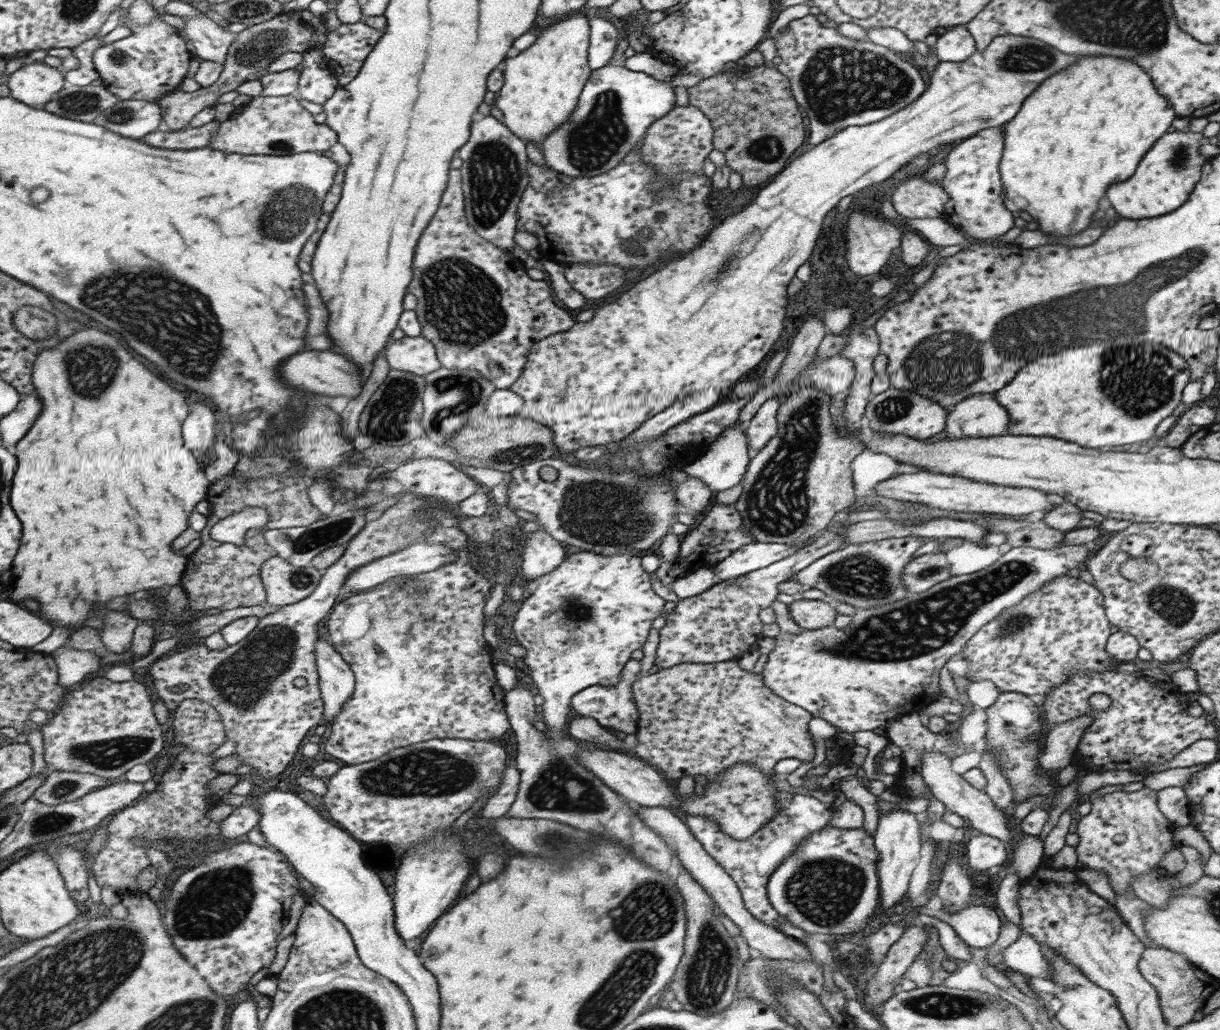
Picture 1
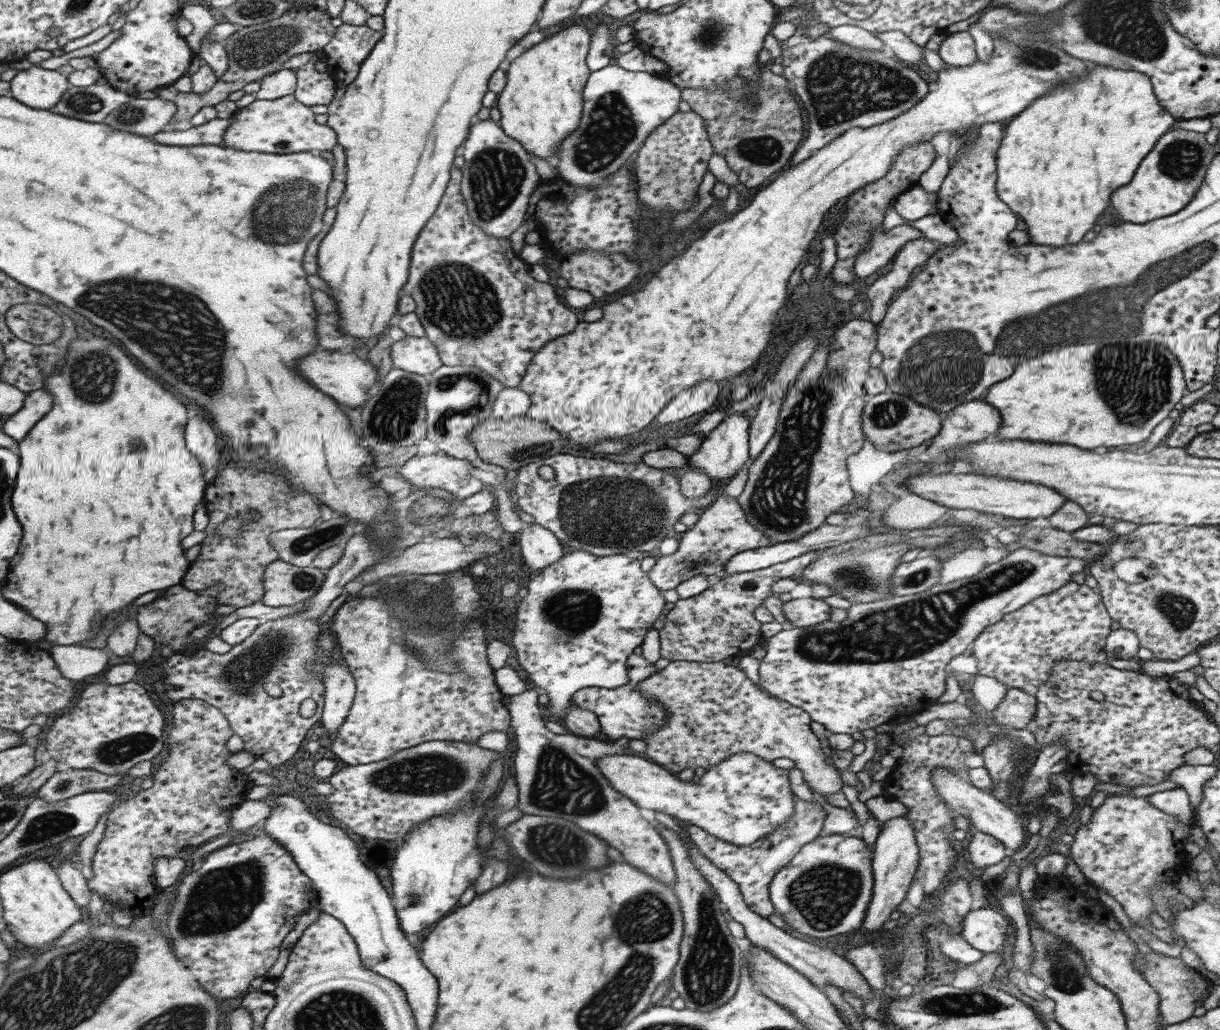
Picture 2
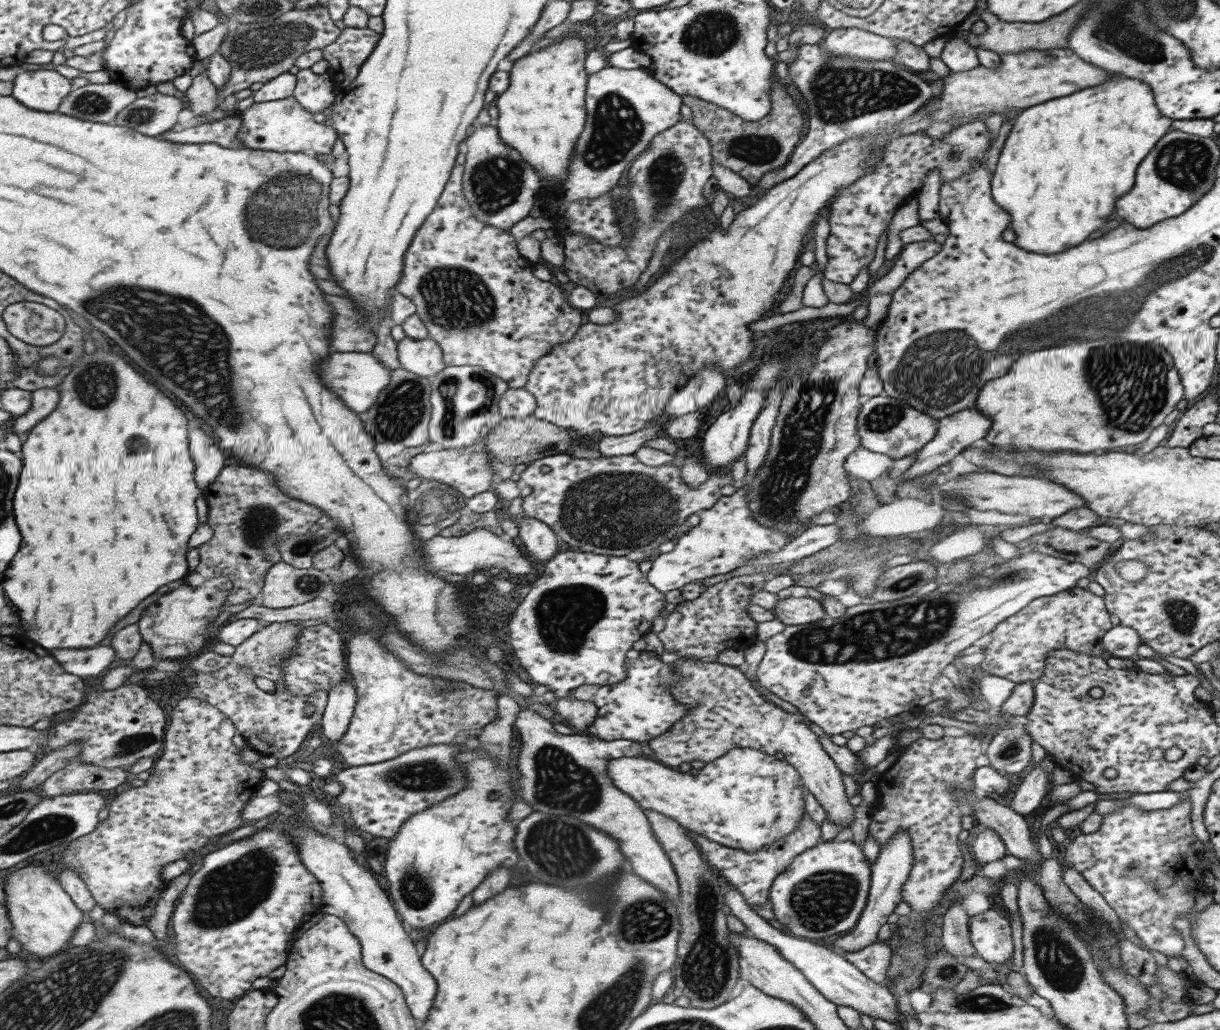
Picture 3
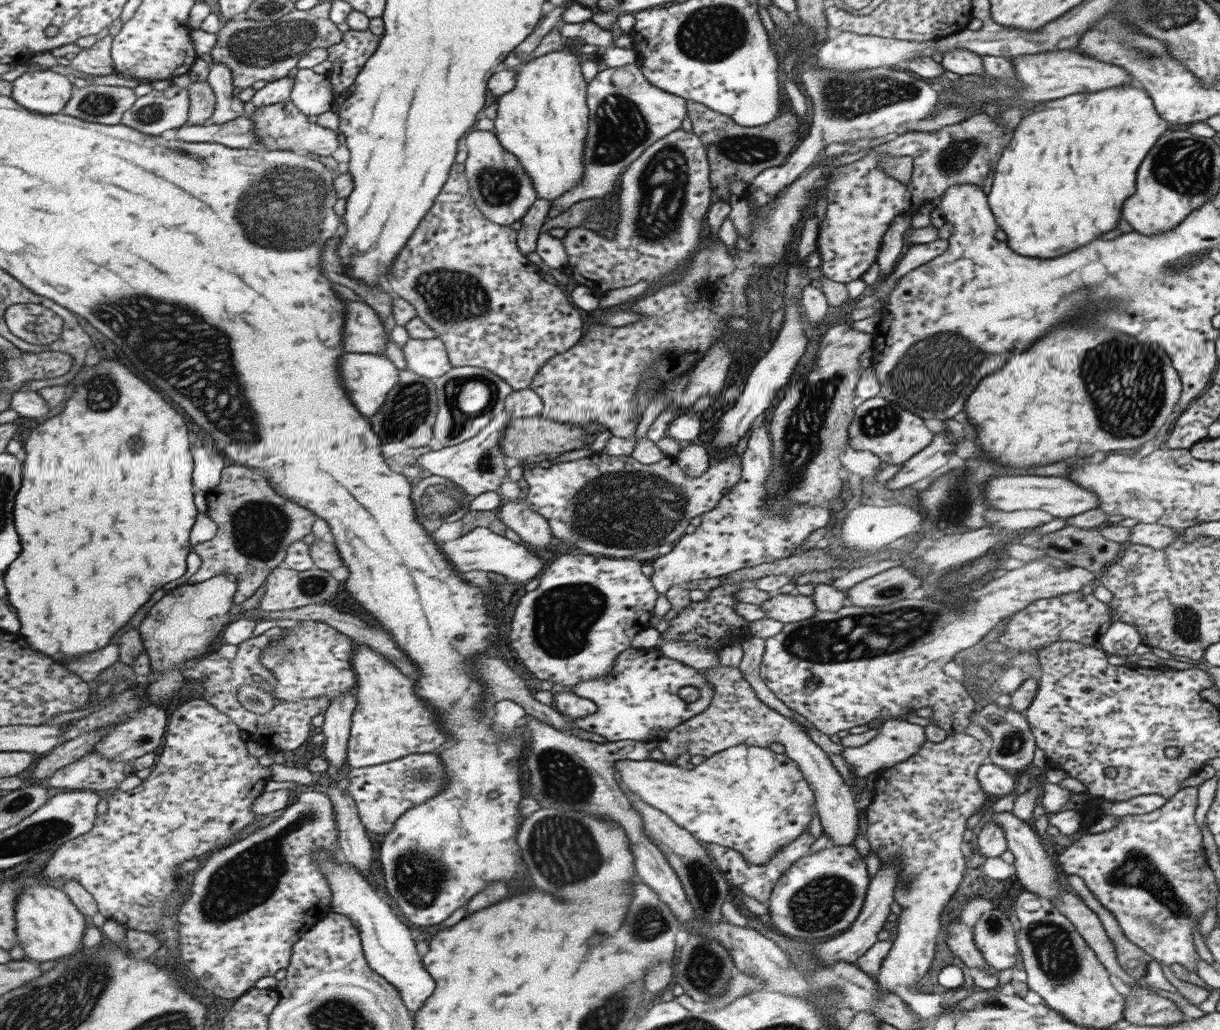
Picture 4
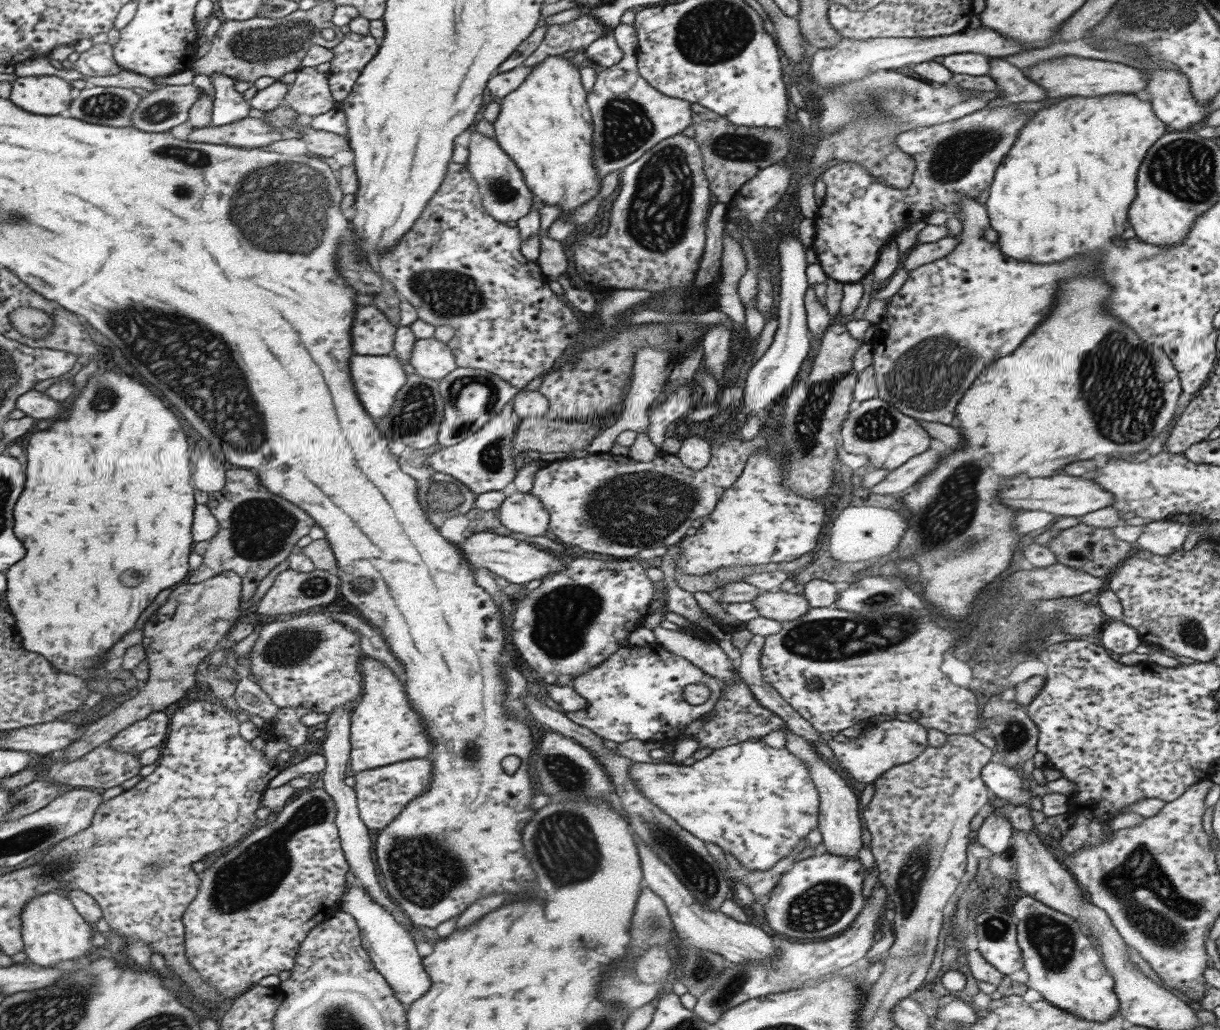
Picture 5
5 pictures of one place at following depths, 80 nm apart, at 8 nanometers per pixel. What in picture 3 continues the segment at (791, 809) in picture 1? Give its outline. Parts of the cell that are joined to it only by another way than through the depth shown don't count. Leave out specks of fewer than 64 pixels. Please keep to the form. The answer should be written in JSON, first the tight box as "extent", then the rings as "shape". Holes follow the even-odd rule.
{"extent":[687,811,820,907],"shape":[[[805,811],[793,832],[778,838],[776,841],[764,846],[764,849],[759,849],[755,853],[727,848],[693,831],[688,831],[687,835],[697,844],[703,859],[709,866],[713,867],[721,877],[726,879],[727,883],[733,885],[750,907],[767,906],[768,890],[772,880],[787,868],[787,865],[793,858],[801,854],[805,849],[811,848],[818,843],[820,840],[820,826]]]}

